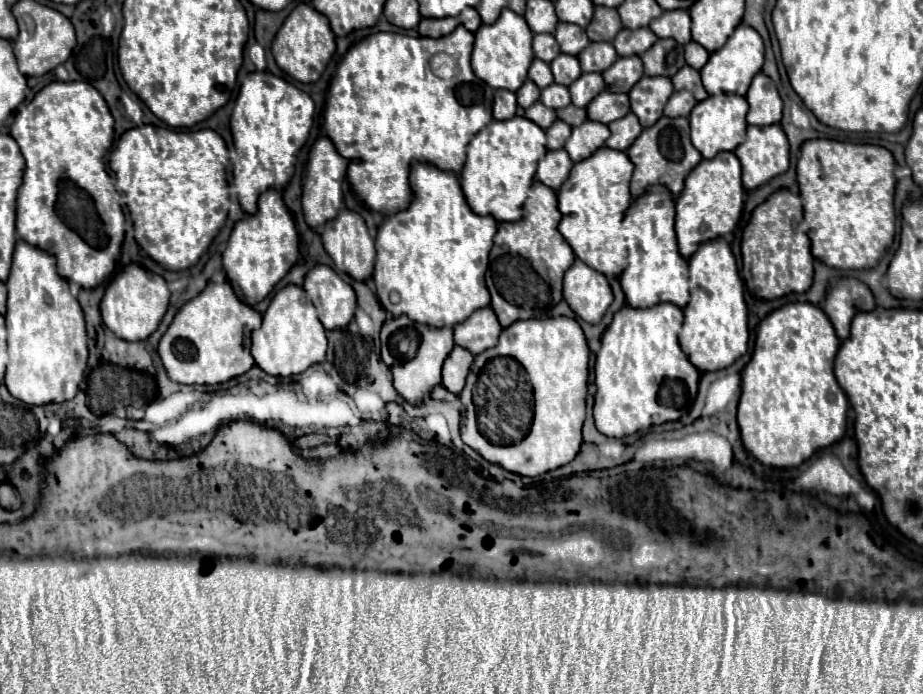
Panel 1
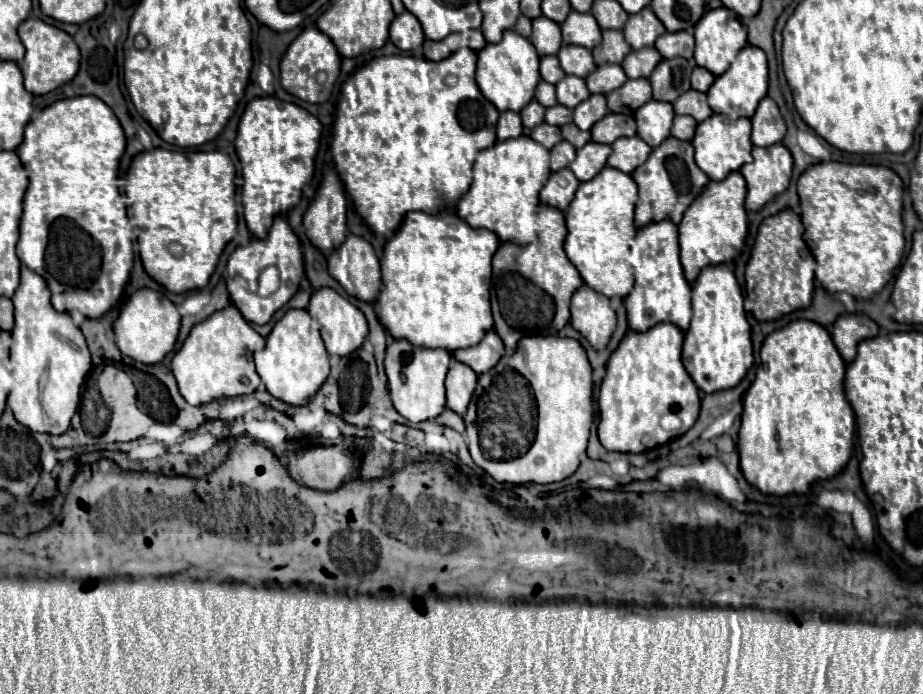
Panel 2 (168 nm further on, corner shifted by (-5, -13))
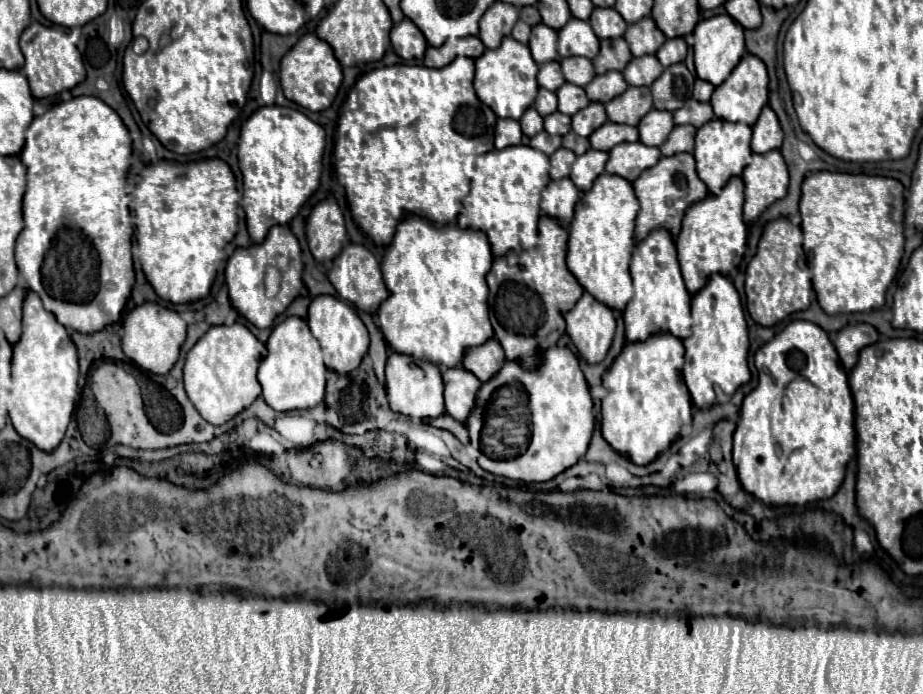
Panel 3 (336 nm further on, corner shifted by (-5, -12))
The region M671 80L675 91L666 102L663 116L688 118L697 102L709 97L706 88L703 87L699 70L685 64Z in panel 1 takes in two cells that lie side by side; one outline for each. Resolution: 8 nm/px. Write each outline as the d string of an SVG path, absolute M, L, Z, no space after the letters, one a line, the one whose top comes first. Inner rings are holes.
M685 64L685 67L678 70L677 74L675 74L671 80L676 91L690 91L694 94L694 98L697 99L697 102L709 97L706 88L703 87L699 70L695 70L694 67L690 67L690 65Z
M675 90L666 102L666 106L663 109L663 116L688 118L688 115L690 115L690 112L696 105L697 99L694 98L694 94L690 91Z

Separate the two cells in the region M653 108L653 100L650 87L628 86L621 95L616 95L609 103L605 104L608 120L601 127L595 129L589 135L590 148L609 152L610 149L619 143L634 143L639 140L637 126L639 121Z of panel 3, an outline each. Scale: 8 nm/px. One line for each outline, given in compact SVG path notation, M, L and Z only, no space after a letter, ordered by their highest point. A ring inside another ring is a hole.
M628 86L621 95L616 95L605 104L608 121L636 126L653 108L650 87Z
M608 121L589 135L590 148L609 152L619 143L634 143L639 140L637 126Z

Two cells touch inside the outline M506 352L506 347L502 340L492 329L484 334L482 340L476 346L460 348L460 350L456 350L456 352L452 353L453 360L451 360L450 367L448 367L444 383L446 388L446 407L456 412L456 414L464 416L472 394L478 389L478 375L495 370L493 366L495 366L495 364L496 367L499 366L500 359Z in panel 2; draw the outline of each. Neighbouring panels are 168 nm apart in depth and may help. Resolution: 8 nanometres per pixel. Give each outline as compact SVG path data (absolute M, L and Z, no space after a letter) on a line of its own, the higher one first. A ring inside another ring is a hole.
M492 329L485 333L476 346L460 348L452 353L453 360L466 364L478 375L495 370L500 359L506 354L506 347L497 333Z
M451 360L446 374L446 407L464 416L476 389L478 374L466 364Z

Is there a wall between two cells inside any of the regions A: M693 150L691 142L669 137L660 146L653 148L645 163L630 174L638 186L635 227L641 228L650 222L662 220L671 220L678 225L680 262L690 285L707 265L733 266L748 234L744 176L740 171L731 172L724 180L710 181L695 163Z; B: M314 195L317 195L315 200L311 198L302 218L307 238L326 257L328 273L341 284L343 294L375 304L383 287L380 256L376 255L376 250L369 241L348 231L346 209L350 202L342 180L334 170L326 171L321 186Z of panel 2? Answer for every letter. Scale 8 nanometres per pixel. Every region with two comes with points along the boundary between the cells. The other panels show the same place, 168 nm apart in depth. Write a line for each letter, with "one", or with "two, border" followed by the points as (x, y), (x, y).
A: two, border (709, 180), (684, 210), (678, 224)
B: two, border (349, 232), (342, 242), (325, 256)

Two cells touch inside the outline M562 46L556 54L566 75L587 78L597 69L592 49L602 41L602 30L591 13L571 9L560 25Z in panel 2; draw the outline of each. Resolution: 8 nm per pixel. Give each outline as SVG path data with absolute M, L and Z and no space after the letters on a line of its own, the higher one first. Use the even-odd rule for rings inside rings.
M571 9L567 19L560 25L562 45L573 45L592 51L602 41L602 30L591 13Z
M562 45L556 54L566 75L587 78L597 69L592 51L581 46Z

